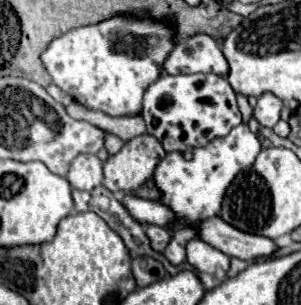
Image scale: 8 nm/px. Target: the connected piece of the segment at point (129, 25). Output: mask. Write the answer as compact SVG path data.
M116 16L52 40L42 62L52 82L76 102L110 116L132 116L140 114L142 94L160 76L160 66L174 44L174 30L162 22Z

